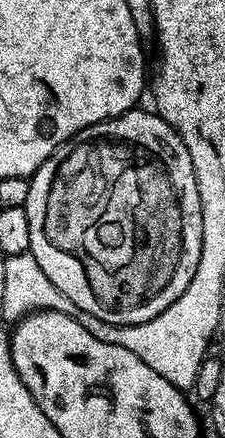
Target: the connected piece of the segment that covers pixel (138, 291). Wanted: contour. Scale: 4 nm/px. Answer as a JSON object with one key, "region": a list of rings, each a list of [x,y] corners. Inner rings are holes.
{"region":[[[135,108],[107,122],[92,124],[84,128],[76,136],[72,136],[62,145],[57,146],[44,160],[44,164],[30,178],[28,200],[26,201],[26,215],[28,216],[28,236],[30,237],[29,254],[34,257],[36,264],[44,268],[44,276],[64,292],[78,310],[92,312],[92,316],[100,316],[100,320],[110,322],[113,326],[131,326],[140,324],[144,320],[152,320],[152,316],[160,316],[168,304],[172,304],[192,284],[192,276],[196,276],[196,268],[200,264],[202,251],[202,205],[200,192],[196,184],[196,172],[192,168],[192,156],[188,156],[188,148],[180,140],[167,122],[149,109]]]}

